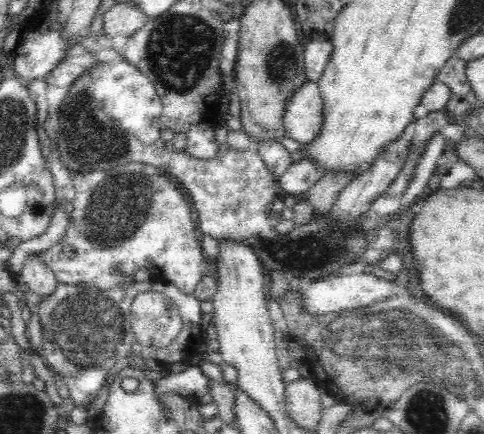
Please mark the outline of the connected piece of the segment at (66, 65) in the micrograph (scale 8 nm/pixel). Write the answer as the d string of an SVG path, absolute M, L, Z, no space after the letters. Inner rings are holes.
M77 52L67 56L54 70L51 70L46 81L48 85L71 87L77 78L89 73L90 69L96 68L99 64L100 61L95 56Z

